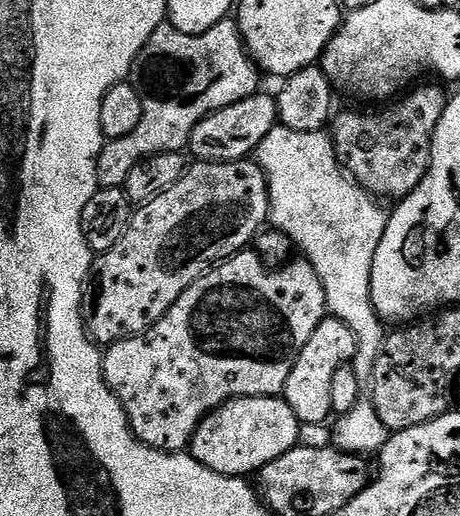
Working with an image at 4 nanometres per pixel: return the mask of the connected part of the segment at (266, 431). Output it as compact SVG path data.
M282 397L233 398L199 421L197 432L191 437L189 453L201 464L205 464L205 468L218 474L224 474L230 478L255 476L270 462L277 460L277 456L285 456L285 452L289 452L297 445L300 441L299 430L301 431L301 423L298 416Z

